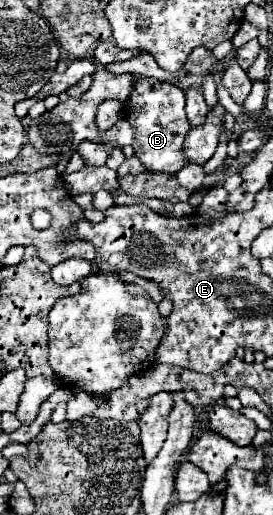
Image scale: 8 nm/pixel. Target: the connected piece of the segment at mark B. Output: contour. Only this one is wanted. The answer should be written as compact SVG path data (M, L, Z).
M135 76L131 86L133 86L131 96L123 110L135 130L135 138L131 144L135 156L143 162L143 166L149 172L177 174L183 166L189 164L181 152L181 144L187 132L191 130L189 120L185 116L185 92L175 84L159 82L155 78L143 78L143 76Z

